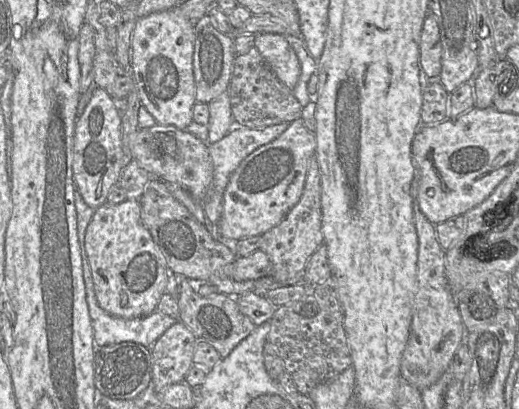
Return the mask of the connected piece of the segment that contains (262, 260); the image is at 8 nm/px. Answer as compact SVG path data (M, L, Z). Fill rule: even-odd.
M261 249L246 257L236 257L223 268L223 272L235 281L257 280L269 276L270 270L271 261Z

